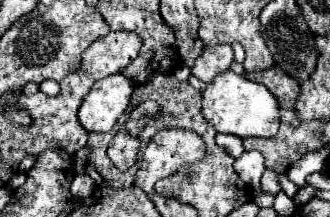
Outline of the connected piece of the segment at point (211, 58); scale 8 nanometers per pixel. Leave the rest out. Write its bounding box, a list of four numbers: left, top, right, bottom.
[192,44,234,82]

